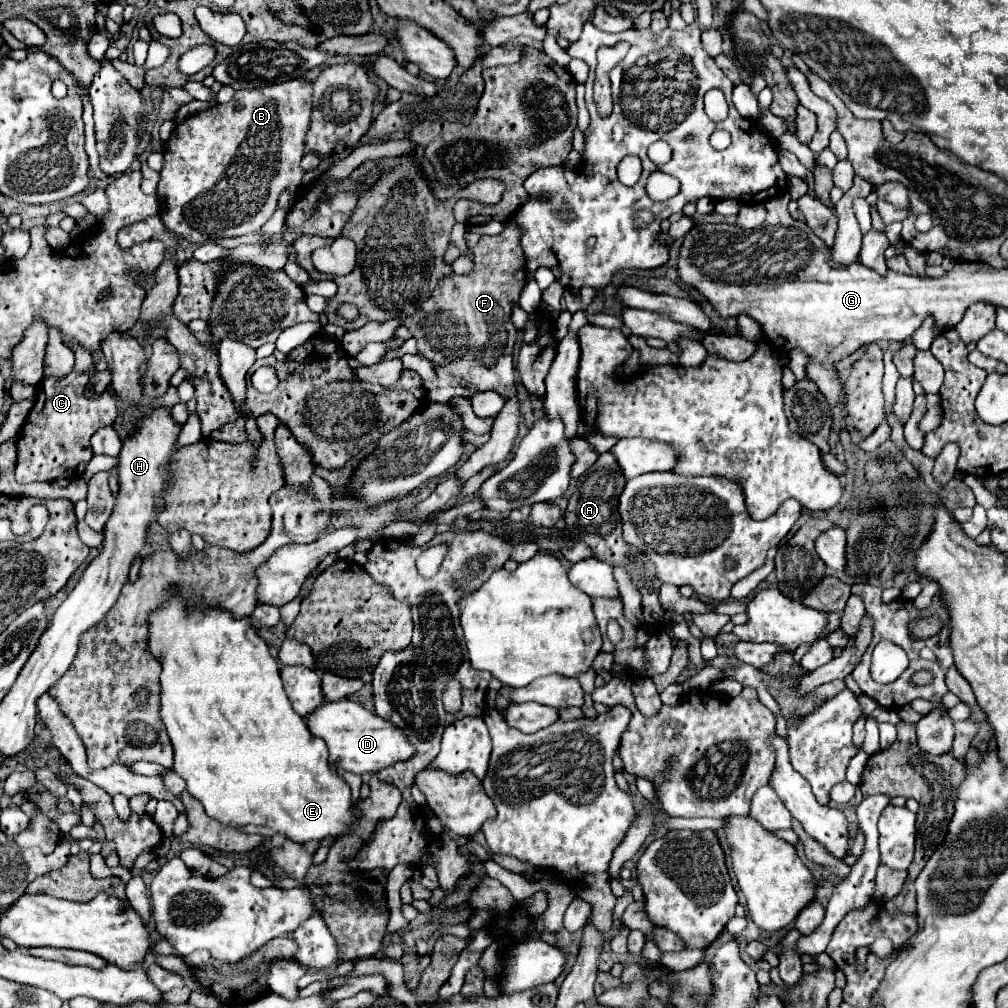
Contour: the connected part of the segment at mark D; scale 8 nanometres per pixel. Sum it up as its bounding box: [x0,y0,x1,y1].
[305,699,413,773]

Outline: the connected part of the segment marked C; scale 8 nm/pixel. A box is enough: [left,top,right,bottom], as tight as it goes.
[15,369,117,483]

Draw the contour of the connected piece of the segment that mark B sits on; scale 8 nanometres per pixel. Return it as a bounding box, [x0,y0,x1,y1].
[157,79,313,243]

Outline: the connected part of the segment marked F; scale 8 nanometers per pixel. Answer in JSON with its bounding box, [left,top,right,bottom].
[405,225,525,481]

